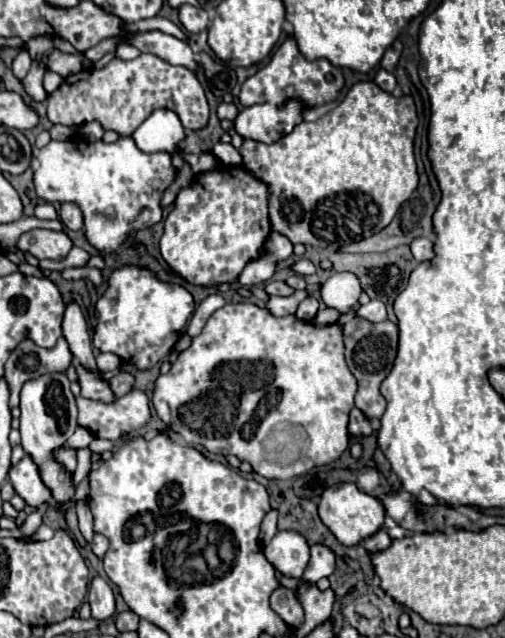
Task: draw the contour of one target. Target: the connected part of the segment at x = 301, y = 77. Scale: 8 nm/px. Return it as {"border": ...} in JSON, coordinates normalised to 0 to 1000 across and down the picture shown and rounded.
{"border":[[[570,60],[535,91],[535,97],[507,113],[503,119],[495,119],[483,132],[479,132],[479,144],[475,144],[475,163],[479,166],[503,166],[503,163],[523,163],[523,160],[539,160],[539,163],[558,163],[570,154],[590,154],[598,160],[606,160],[610,169],[630,169],[642,163],[653,163],[669,154],[673,138],[681,135],[681,119],[677,110],[657,103],[650,94],[606,94],[582,60]]]}

